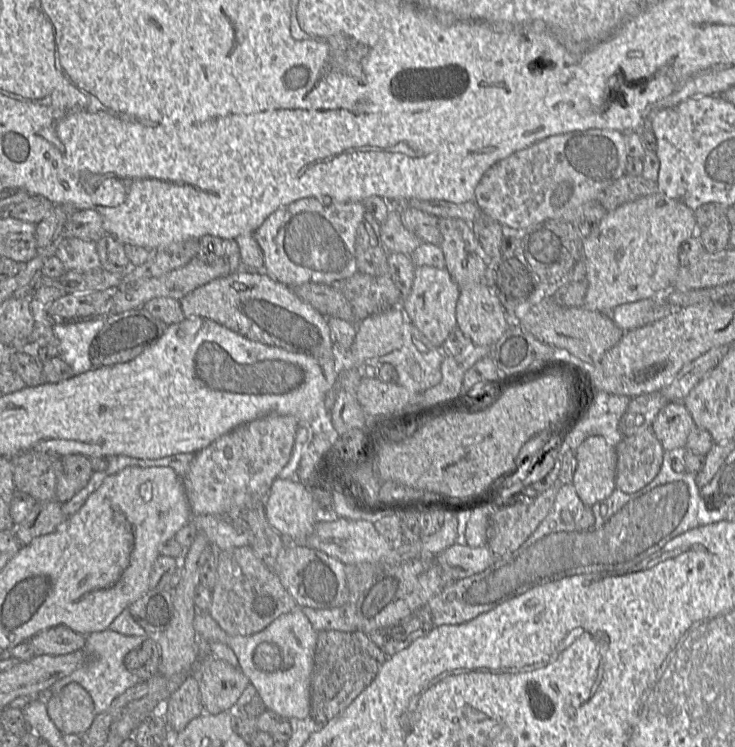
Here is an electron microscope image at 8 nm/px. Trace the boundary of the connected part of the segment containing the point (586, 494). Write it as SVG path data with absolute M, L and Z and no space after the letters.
M590 436L576 449L575 456L577 466L572 484L584 505L591 508L595 503L607 499L616 488L616 448L602 436Z

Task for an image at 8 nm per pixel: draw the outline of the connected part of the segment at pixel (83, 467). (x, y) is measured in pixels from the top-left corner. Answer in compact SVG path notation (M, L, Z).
M69 454L55 464L56 500L65 503L83 489L93 473L90 459L83 454Z

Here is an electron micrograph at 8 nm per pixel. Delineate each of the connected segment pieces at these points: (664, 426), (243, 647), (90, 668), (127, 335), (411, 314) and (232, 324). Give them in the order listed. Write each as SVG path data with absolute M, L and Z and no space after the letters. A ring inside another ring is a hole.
M670 402L657 414L651 428L665 451L681 452L685 449L688 435L697 427L683 402Z
M300 608L280 615L262 631L250 636L228 635L207 611L196 613L194 629L200 640L220 642L234 651L238 668L254 685L266 709L283 719L310 716L310 685L318 632Z
M109 629L91 633L86 636L86 644L82 649L86 655L84 664L69 676L55 682L50 688L51 693L58 693L63 687L76 682L92 697L96 715L103 713L113 700L139 682L138 678L126 668L124 658L130 651L139 649L148 638L148 635L126 636Z
M133 309L120 314L107 315L105 324L89 347L89 358L94 369L133 360L153 346L163 336L168 325L147 310Z
M431 266L415 267L415 275L409 296L400 307L415 327L436 347L443 343L457 326L456 305L460 296L460 287L446 268Z
M240 269L224 277L213 279L179 302L186 318L207 318L249 340L290 352L336 358L336 346L327 317L303 301L292 288L264 271Z

